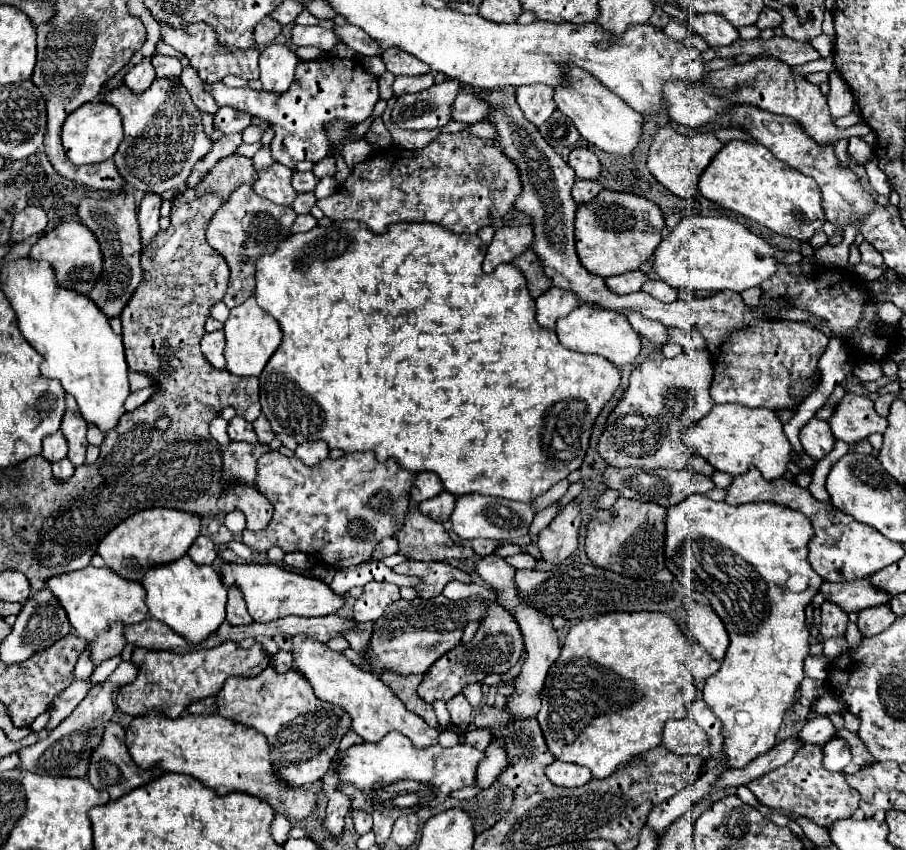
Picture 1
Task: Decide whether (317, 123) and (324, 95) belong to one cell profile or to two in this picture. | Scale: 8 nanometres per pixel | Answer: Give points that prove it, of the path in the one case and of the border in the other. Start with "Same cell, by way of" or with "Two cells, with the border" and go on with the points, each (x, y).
Same cell, by way of (316, 109)

